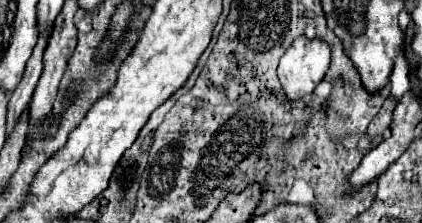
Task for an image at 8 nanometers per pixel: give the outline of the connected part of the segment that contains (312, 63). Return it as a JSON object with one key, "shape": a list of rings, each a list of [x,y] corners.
{"shape":[[[300,36],[280,58],[278,78],[288,100],[302,100],[314,92],[330,66],[330,48],[326,42]]]}

